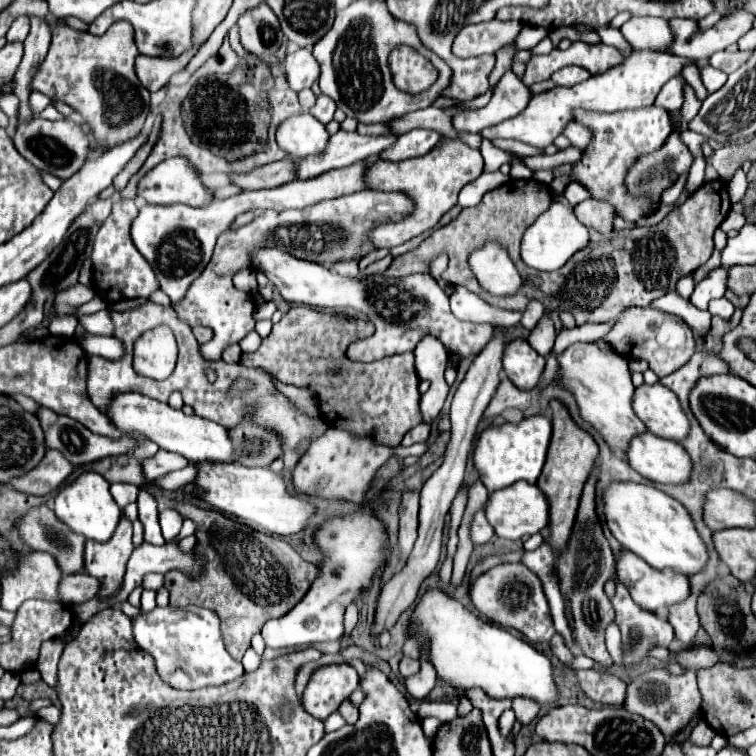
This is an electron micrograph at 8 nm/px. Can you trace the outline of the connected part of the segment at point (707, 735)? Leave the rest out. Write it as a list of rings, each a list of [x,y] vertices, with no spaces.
[[[700,722],[694,730],[692,730],[692,734],[688,736],[688,742],[692,742],[694,746],[708,746],[710,744],[710,740],[714,738],[714,730],[706,724],[706,722]]]

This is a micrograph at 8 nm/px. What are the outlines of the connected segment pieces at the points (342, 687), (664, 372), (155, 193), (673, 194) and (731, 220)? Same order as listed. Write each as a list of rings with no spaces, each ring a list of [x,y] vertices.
[[[332,664],[318,668],[302,698],[304,708],[320,718],[326,720],[332,712],[338,710],[338,706],[348,700],[348,696],[358,688],[358,672],[350,664]]]
[[[632,308],[626,310],[612,326],[612,330],[604,336],[604,340],[624,358],[644,358],[648,360],[650,368],[658,374],[658,378],[668,376],[682,368],[688,358],[696,352],[696,340],[688,324],[680,318],[658,312],[654,308]]]
[[[176,156],[176,158],[168,158],[164,162],[160,162],[156,168],[152,168],[138,186],[138,196],[142,200],[146,200],[148,204],[188,204],[188,206],[206,206],[210,202],[214,202],[214,194],[212,190],[208,190],[202,180],[200,180],[200,172],[196,170],[196,166],[184,158],[184,156]]]
[[[688,173],[680,176],[672,187],[663,192],[661,197],[662,203],[664,203],[665,205],[672,205],[677,201],[680,193],[684,188],[687,177]]]
[[[730,212],[730,214],[726,216],[726,220],[720,224],[720,228],[722,228],[724,232],[738,230],[738,228],[742,228],[742,226],[744,226],[744,216],[740,216],[740,214],[736,214],[736,212]]]

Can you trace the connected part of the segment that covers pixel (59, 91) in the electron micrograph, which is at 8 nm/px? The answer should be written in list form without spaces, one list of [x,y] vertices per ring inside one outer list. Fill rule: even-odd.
[[[116,22],[104,36],[92,36],[90,32],[80,32],[72,28],[56,28],[52,32],[52,44],[40,72],[36,72],[36,82],[32,90],[40,90],[46,96],[54,96],[76,112],[80,112],[96,138],[104,138],[104,148],[136,136],[144,126],[150,112],[150,92],[140,84],[134,60],[138,48],[134,44],[134,32],[128,22]]]

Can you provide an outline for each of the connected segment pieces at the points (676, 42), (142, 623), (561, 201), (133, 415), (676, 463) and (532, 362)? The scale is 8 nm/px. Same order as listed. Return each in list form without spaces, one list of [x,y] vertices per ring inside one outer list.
[[[740,10],[706,30],[700,30],[696,20],[672,18],[668,22],[674,36],[668,50],[676,56],[688,56],[704,62],[712,56],[712,52],[726,50],[730,44],[736,44],[738,38],[742,38],[752,28],[754,14]]]
[[[154,608],[152,612],[142,612],[132,620],[136,644],[152,654],[160,678],[176,690],[198,690],[206,686],[222,686],[244,674],[244,668],[234,660],[220,632],[220,618],[212,610],[204,608]]]
[[[558,196],[552,202],[552,208],[548,208],[548,212],[544,212],[524,234],[522,260],[534,270],[556,270],[562,268],[574,252],[584,248],[586,242],[588,242],[588,228],[578,222],[570,202],[564,196]]]
[[[128,392],[124,396],[116,396],[112,408],[108,412],[112,422],[124,432],[140,432],[154,440],[162,450],[182,454],[190,462],[220,462],[220,464],[234,464],[234,448],[228,434],[228,428],[200,418],[196,414],[186,416],[182,410],[172,410],[166,402]]]
[[[650,432],[636,436],[628,448],[630,466],[656,484],[686,484],[690,480],[692,458],[674,440],[658,438]]]
[[[514,340],[504,352],[504,372],[520,390],[534,390],[544,372],[544,356],[540,356],[526,340]]]

